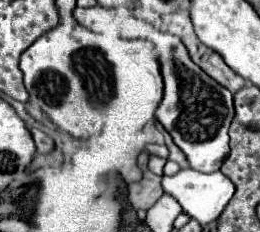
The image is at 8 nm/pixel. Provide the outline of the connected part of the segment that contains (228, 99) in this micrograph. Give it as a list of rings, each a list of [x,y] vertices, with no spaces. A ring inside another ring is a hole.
[[[138,27],[136,37],[154,43],[160,57],[160,71],[164,79],[164,97],[156,109],[156,119],[172,135],[174,143],[186,153],[190,167],[196,171],[216,171],[228,155],[228,127],[234,119],[232,93],[206,75],[188,55],[186,47],[176,35],[162,33],[154,27]],[[194,95],[194,101],[188,101]]]

